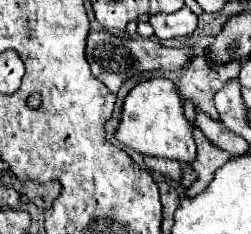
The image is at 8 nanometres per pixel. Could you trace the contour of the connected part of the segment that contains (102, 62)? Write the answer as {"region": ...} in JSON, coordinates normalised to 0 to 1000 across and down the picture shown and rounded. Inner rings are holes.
{"region":[[[359,132],[343,158],[343,252],[359,269],[367,321],[382,338],[398,338],[454,406],[470,397],[494,338],[518,321],[558,321],[574,303],[598,303],[598,312],[614,312],[614,303],[637,303],[637,312],[709,303],[765,244],[773,244],[773,209],[757,209],[757,201],[653,201],[629,175],[566,167],[566,158],[502,175],[486,158],[438,150],[430,132],[398,132],[398,141]]]}

